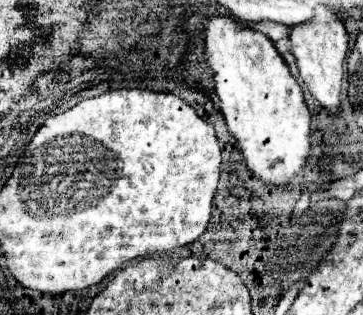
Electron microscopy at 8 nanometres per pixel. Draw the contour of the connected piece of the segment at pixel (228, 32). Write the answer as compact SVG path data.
M216 16L204 20L204 36L206 36L204 56L214 72L220 110L226 118L230 134L236 138L238 150L242 152L248 170L264 184L272 184L278 188L292 184L292 180L296 180L296 174L304 170L310 156L310 110L304 102L302 88L292 78L274 42L262 32L256 32L252 28L242 28L228 16Z

